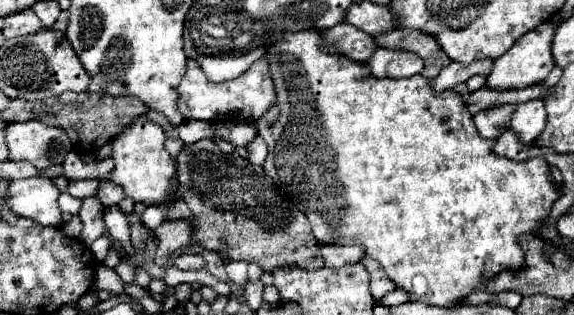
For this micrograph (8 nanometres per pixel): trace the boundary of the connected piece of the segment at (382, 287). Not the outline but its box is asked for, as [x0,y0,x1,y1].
[362,257,396,299]

